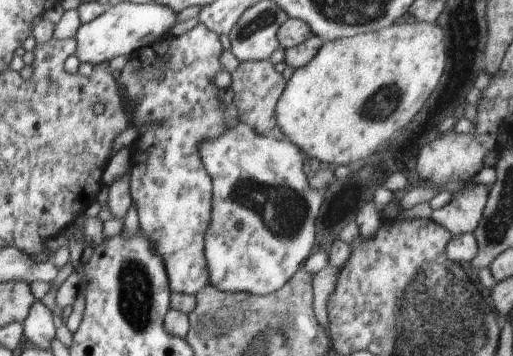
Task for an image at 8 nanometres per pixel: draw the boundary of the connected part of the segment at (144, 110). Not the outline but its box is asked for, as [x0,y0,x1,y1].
[117,22,229,296]

